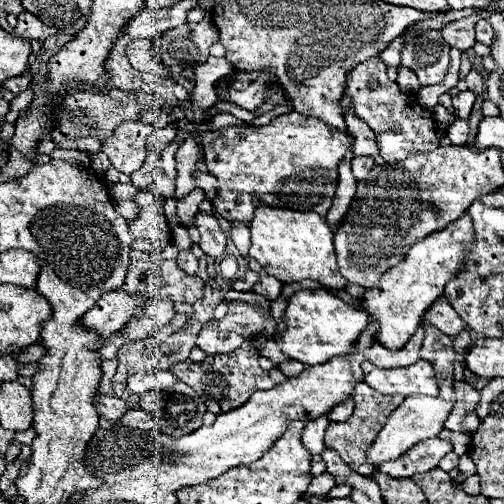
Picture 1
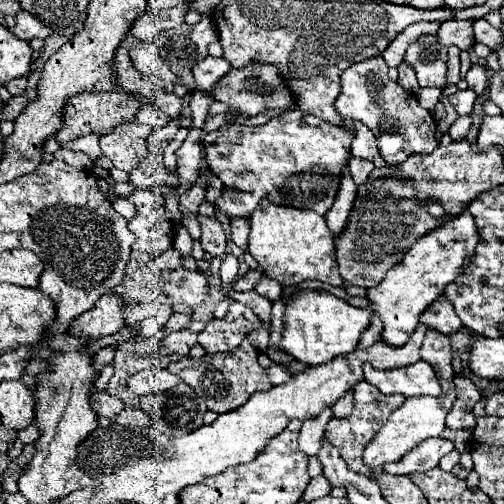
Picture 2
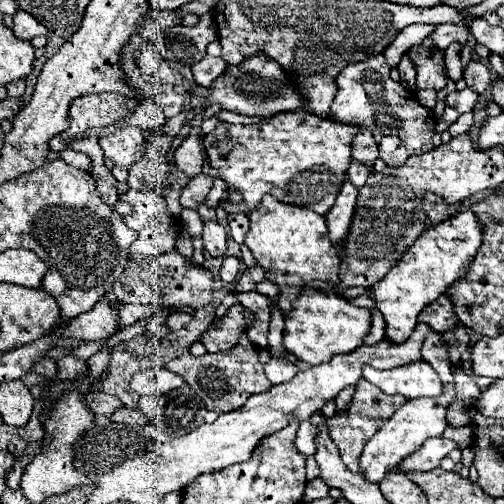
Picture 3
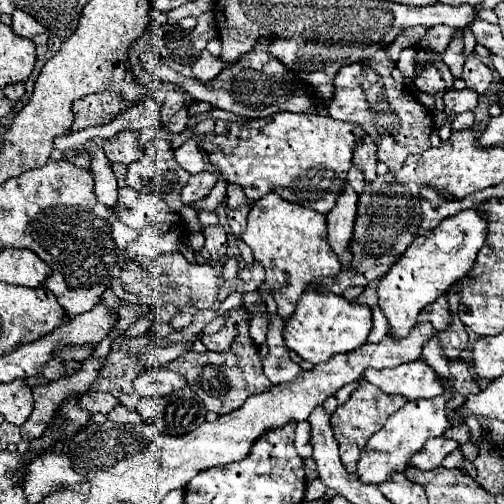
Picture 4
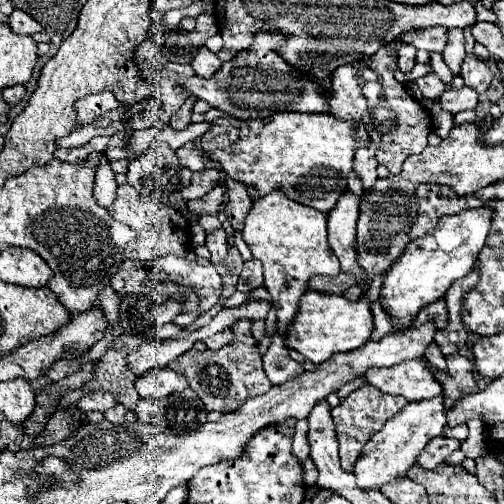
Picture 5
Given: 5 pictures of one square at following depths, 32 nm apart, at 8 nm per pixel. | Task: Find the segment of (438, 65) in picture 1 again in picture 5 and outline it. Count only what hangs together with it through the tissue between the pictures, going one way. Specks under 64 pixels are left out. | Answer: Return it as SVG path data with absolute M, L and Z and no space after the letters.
M430 72L430 74L426 74L426 76L422 76L422 78L418 78L416 80L416 86L420 88L420 92L424 94L424 96L428 96L428 98L438 98L444 90L446 90L446 84L436 76L436 72Z

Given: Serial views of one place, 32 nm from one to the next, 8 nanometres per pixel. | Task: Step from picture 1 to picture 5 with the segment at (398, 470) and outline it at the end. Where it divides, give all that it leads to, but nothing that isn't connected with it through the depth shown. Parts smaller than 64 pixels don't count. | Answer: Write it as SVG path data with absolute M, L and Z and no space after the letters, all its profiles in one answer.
M438 436L432 438L426 448L420 452L420 456L416 458L416 464L428 470L434 470L438 464L442 464L454 450L460 448L460 442L454 438L446 438L446 436Z

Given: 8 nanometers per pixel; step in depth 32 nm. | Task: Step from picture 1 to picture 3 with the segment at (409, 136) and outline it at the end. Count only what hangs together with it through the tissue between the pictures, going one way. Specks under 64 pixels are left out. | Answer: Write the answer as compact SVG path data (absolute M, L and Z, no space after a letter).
M382 56L382 74L376 70L374 60L356 62L350 64L340 72L338 80L338 94L332 102L332 112L340 122L354 122L360 126L366 126L380 148L380 158L396 168L406 162L412 154L424 154L434 148L432 134L436 128L436 120L432 118L432 112L416 100L412 92L408 92L400 82L390 80L388 72L390 66L384 64L386 58Z

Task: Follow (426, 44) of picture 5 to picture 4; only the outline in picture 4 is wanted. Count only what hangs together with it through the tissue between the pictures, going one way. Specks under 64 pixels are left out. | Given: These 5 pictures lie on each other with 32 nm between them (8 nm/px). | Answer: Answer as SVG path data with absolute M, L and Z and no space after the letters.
M434 26L430 28L430 32L418 42L418 48L428 48L434 52L444 52L446 46L450 44L450 40L460 34L462 28L452 28L452 26Z

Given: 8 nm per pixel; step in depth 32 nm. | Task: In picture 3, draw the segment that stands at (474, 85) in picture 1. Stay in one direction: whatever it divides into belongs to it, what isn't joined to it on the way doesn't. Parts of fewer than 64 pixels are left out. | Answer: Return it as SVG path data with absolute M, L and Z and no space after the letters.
M472 60L464 72L464 80L466 80L468 88L472 88L476 94L484 94L492 82L492 74L482 62Z

